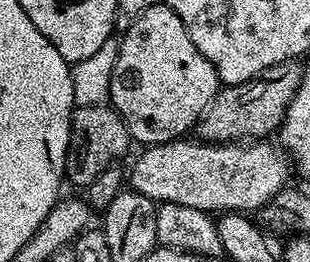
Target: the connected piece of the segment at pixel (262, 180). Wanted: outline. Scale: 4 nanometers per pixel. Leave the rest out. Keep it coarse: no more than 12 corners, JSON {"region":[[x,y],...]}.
{"region":[[271,142],[152,144],[130,191],[258,213],[288,187]]}

